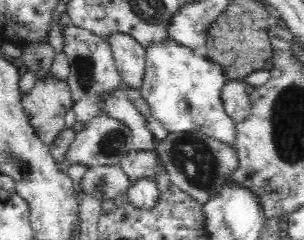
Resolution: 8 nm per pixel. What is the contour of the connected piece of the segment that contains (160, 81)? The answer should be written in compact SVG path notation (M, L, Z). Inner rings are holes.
M164 37L144 45L141 94L154 118L172 133L200 130L210 137L231 144L235 122L228 117L220 100L220 89L225 79L220 66L185 44Z

